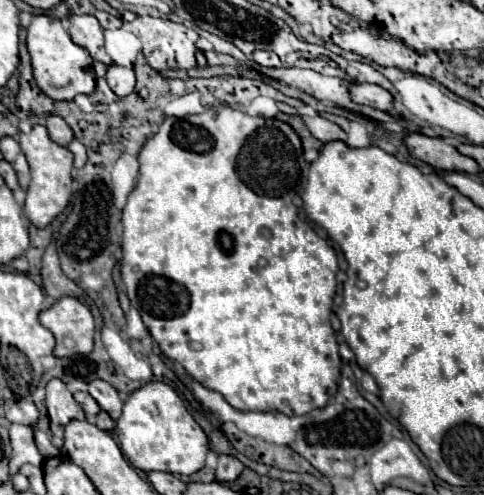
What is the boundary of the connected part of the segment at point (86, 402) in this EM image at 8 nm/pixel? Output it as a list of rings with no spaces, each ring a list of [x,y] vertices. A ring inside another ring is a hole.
[[[76,392],[74,400],[84,408],[84,412],[86,412],[88,418],[94,418],[100,412],[100,406],[96,404],[96,400],[88,392]]]

